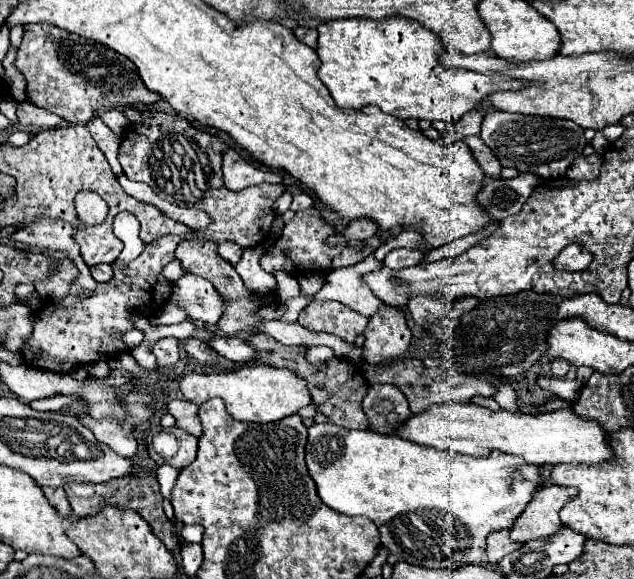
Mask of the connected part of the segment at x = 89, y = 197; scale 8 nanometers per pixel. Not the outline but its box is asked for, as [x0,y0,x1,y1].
[75,191,107,225]

